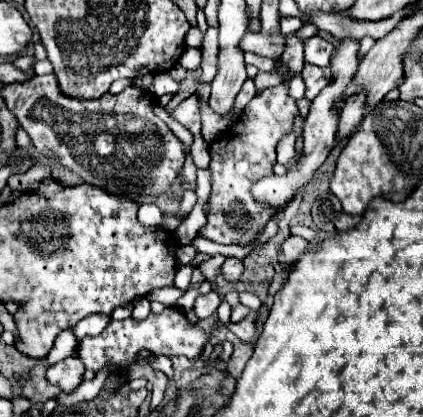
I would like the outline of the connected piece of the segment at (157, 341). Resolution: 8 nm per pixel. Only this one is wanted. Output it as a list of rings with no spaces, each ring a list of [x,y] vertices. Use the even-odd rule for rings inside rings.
[[[168,307],[160,315],[150,313],[150,317],[144,321],[136,319],[110,321],[108,327],[102,331],[102,335],[85,337],[79,341],[77,354],[88,370],[97,373],[100,369],[109,369],[115,372],[126,369],[140,351],[150,351],[152,355],[166,355],[166,357],[186,355],[188,359],[194,359],[200,355],[202,347],[208,341],[210,337],[198,325],[192,325],[178,309]]]

